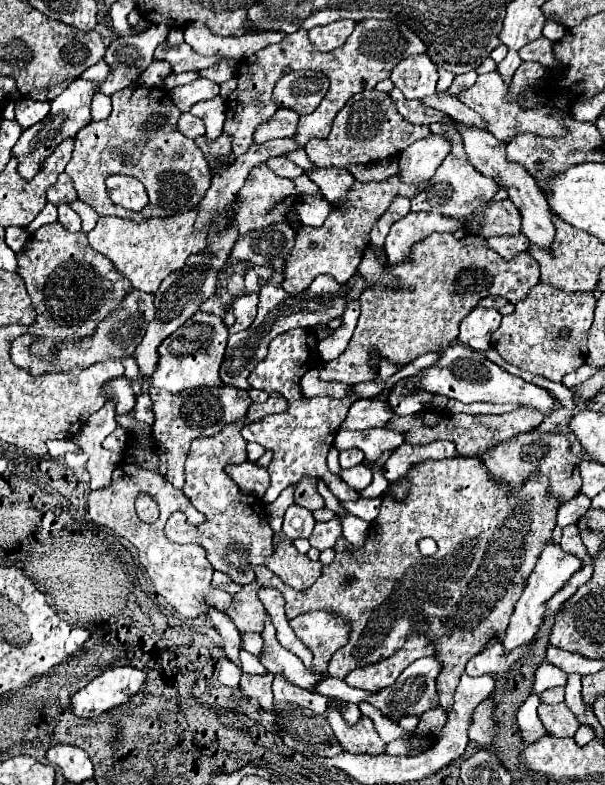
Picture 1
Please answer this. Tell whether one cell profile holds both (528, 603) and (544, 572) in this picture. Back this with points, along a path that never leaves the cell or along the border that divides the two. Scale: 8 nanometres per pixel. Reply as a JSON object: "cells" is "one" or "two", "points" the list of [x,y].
{"cells":"one","points":[[531,602]]}

